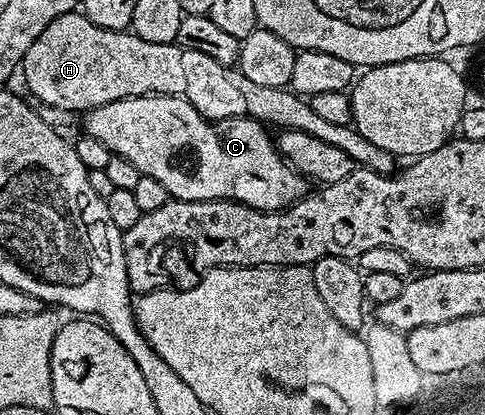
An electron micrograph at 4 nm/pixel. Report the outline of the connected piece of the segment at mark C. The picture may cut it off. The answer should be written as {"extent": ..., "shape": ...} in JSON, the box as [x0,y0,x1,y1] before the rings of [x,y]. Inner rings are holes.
{"extent":[82,96,309,212],"shape":[[[130,96],[105,106],[91,108],[82,117],[82,131],[97,138],[112,156],[133,162],[141,176],[157,178],[173,200],[235,200],[262,212],[280,212],[302,200],[309,192],[309,181],[279,153],[272,133],[257,120],[232,118],[207,120],[190,99],[181,96]]]}

